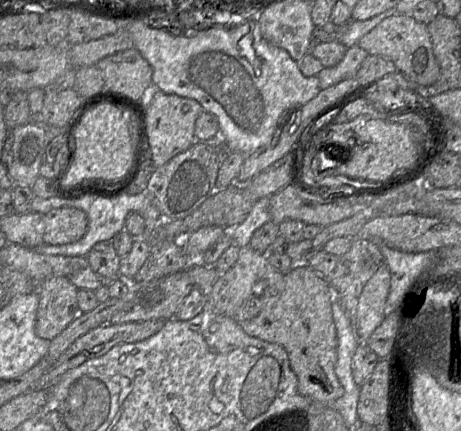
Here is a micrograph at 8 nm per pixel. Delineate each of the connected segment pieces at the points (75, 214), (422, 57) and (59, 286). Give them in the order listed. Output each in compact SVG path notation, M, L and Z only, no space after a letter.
M62 206L45 213L44 243L69 244L79 241L87 232L88 215L76 207Z
M395 14L379 23L358 42L369 55L391 60L397 70L418 86L430 86L440 77L440 65L433 51L426 24L416 21L410 14Z
M51 276L38 287L40 301L35 325L36 334L53 340L79 314L78 288L66 276Z

